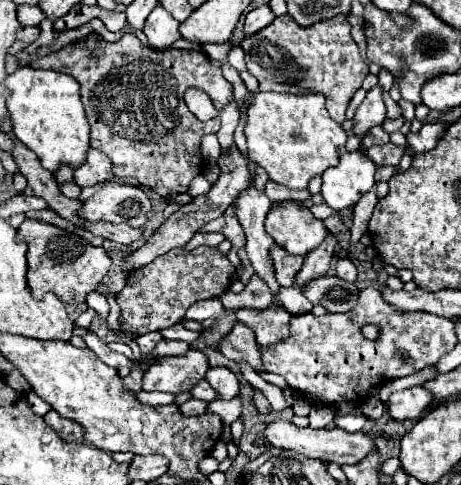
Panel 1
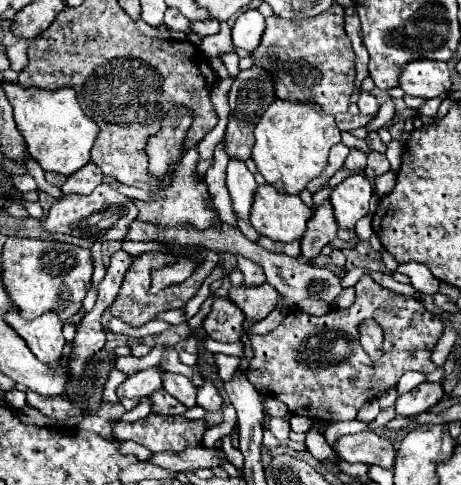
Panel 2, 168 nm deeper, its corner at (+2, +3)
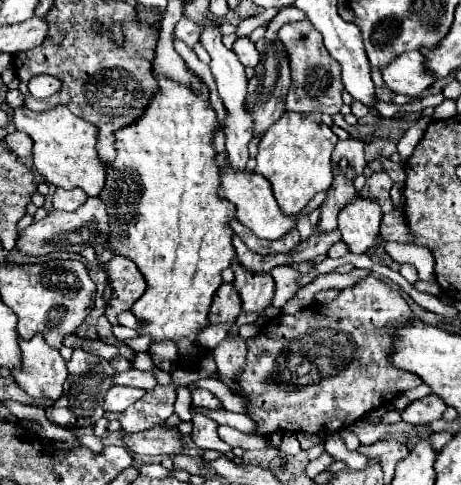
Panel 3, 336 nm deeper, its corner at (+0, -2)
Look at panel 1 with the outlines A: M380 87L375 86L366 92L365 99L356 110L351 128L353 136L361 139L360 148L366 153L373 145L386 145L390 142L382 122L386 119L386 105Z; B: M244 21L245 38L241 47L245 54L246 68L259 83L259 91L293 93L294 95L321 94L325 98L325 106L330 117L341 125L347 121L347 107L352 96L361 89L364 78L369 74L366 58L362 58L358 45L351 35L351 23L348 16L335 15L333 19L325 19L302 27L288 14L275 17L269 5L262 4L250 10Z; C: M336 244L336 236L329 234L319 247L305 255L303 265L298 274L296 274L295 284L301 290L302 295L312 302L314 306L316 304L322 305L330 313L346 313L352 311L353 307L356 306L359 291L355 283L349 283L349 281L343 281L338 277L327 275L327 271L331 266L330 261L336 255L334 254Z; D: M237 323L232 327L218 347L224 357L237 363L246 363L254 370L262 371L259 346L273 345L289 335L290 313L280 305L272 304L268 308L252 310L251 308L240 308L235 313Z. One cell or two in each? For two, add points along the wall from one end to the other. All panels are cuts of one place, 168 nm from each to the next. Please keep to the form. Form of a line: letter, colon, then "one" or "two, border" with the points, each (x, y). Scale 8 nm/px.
A: two, border (381, 126), (379, 124), (374, 126), (363, 137), (362, 144), (366, 148)
B: two, border (275, 17), (270, 24), (245, 37)
C: two, border (326, 275), (323, 274), (312, 278), (298, 287)
D: two, border (237, 322), (242, 322), (254, 333), (256, 342), (259, 345)

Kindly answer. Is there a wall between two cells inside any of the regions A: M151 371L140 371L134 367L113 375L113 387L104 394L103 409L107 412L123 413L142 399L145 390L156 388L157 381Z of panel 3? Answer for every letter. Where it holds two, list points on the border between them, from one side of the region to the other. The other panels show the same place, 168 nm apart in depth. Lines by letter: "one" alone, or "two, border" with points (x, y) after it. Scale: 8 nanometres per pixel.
A: two, border (113, 385), (135, 386), (144, 390)

